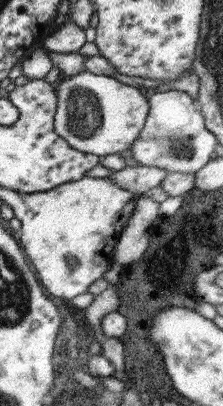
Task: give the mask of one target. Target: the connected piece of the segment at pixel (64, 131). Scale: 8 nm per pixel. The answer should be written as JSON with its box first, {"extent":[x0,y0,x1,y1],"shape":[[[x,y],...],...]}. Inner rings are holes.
{"extent":[53,71,148,157],"shape":[[[88,71],[76,73],[62,80],[56,86],[55,97],[57,103],[53,116],[54,132],[64,139],[70,148],[97,157],[116,155],[122,150],[128,150],[140,132],[148,110],[147,98],[144,97],[143,90],[120,83],[111,76],[92,74]]]}

